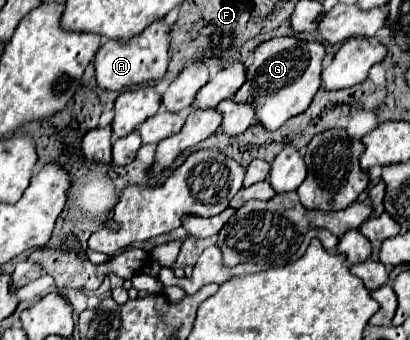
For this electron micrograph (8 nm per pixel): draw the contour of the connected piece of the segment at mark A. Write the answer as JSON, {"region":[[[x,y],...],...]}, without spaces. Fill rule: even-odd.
{"region":[[[156,21],[152,23],[152,27],[148,27],[148,31],[144,31],[144,35],[136,35],[132,43],[100,45],[94,57],[98,87],[102,91],[122,91],[122,89],[130,89],[164,77],[168,67],[168,33],[170,33],[170,27],[166,27],[162,21]]]}

